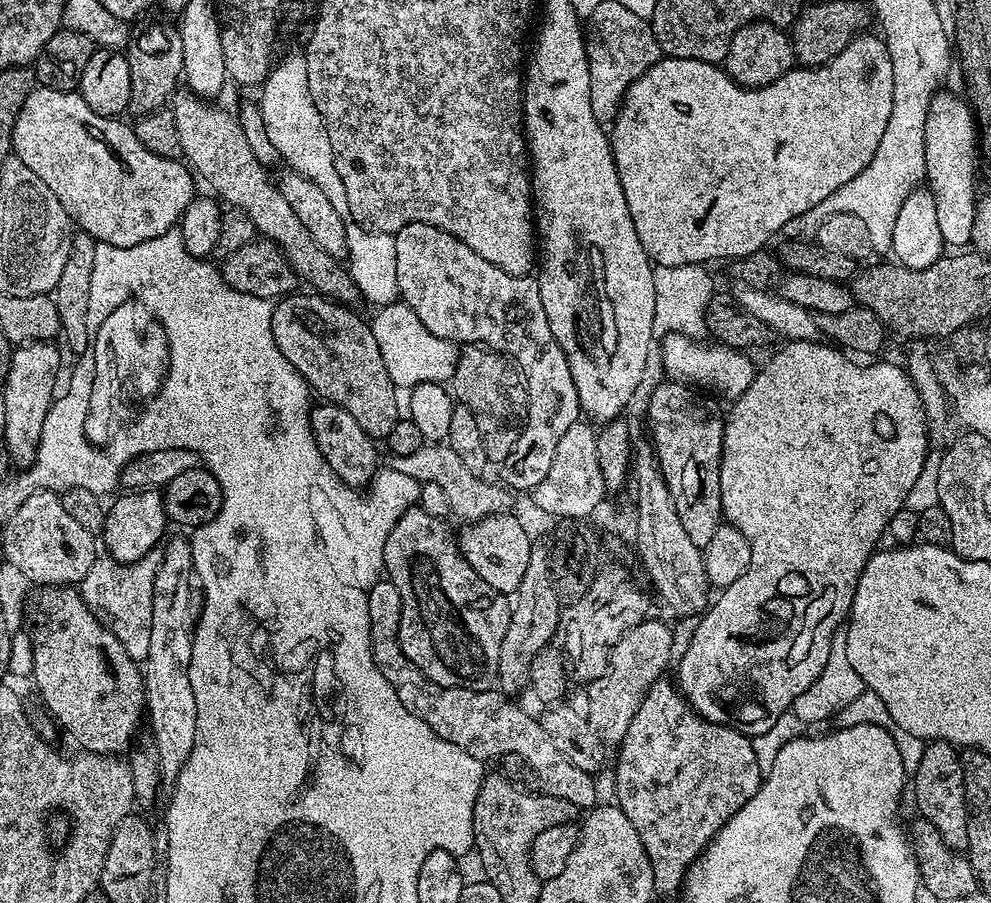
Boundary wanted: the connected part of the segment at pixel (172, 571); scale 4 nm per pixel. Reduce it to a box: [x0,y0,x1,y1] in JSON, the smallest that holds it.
[142,536,199,784]

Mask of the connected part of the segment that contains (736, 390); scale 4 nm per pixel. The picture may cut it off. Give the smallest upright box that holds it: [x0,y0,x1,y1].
[660,332,754,402]

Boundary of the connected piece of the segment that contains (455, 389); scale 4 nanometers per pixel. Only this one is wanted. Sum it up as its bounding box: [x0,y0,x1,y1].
[450,344,528,466]

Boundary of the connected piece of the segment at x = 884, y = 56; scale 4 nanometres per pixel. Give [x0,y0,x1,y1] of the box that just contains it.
[610,34,894,266]

